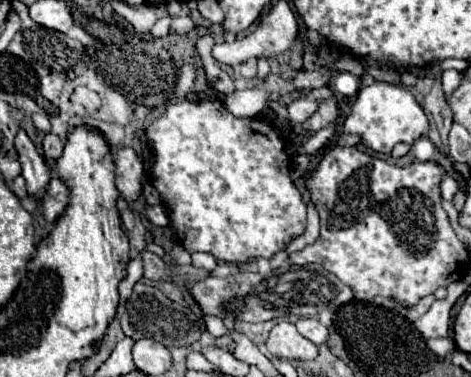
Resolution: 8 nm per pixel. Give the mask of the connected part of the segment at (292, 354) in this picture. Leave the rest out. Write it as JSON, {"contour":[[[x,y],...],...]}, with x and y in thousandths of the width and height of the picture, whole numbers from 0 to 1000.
{"contour":[[[592,851],[580,862],[567,899],[567,926],[575,942],[614,958],[665,958],[673,947],[673,915],[648,899],[618,851]]]}

